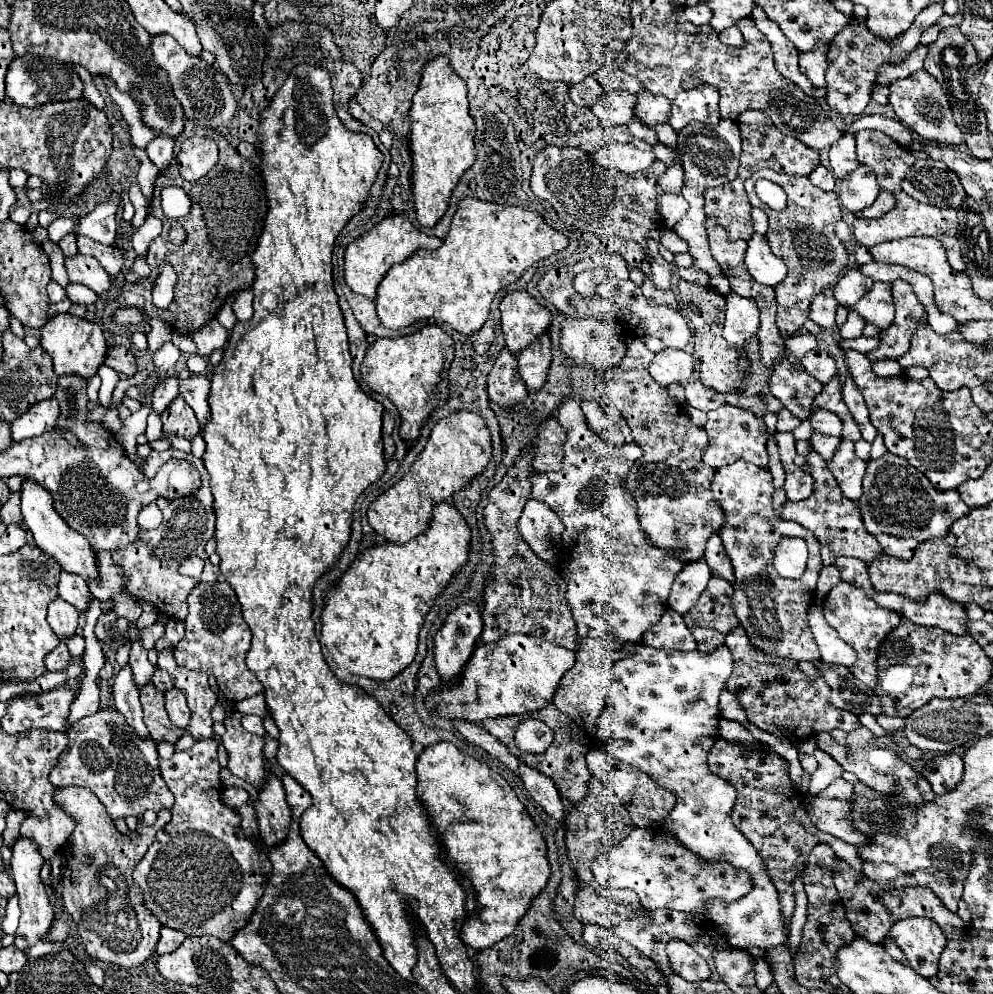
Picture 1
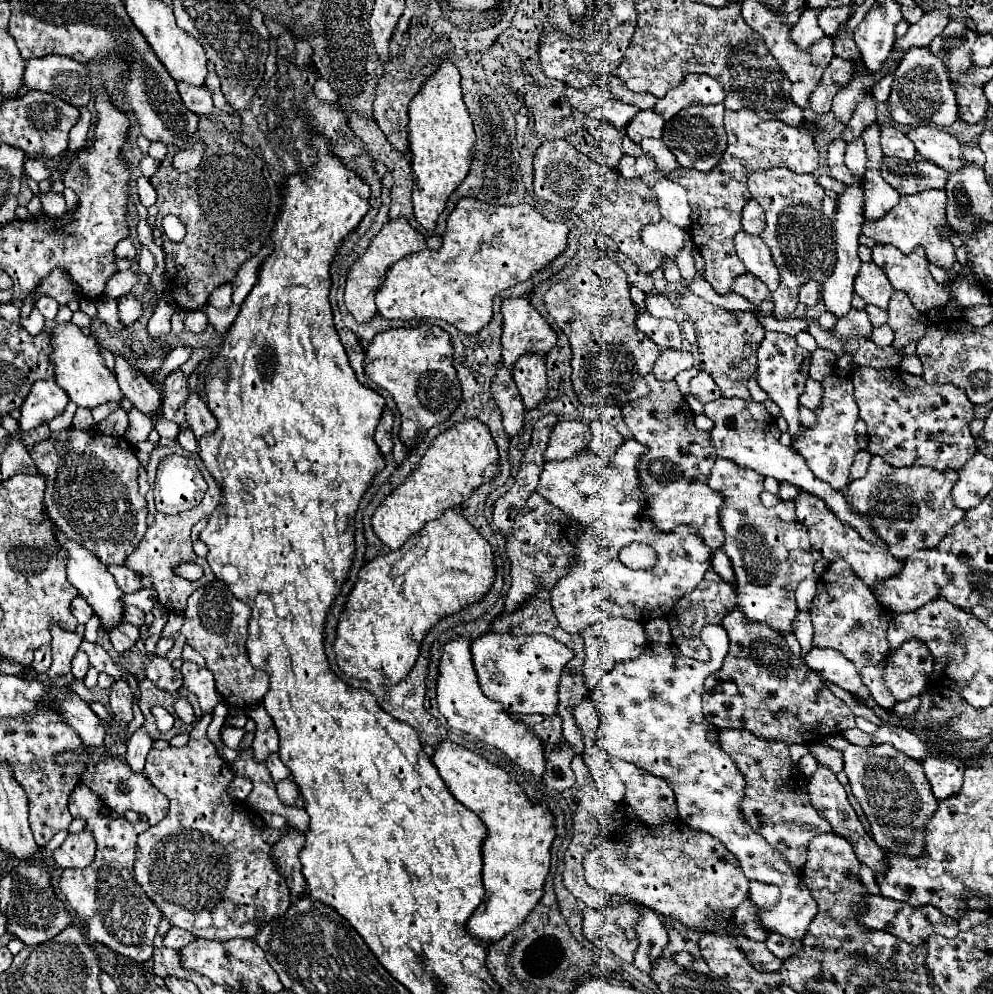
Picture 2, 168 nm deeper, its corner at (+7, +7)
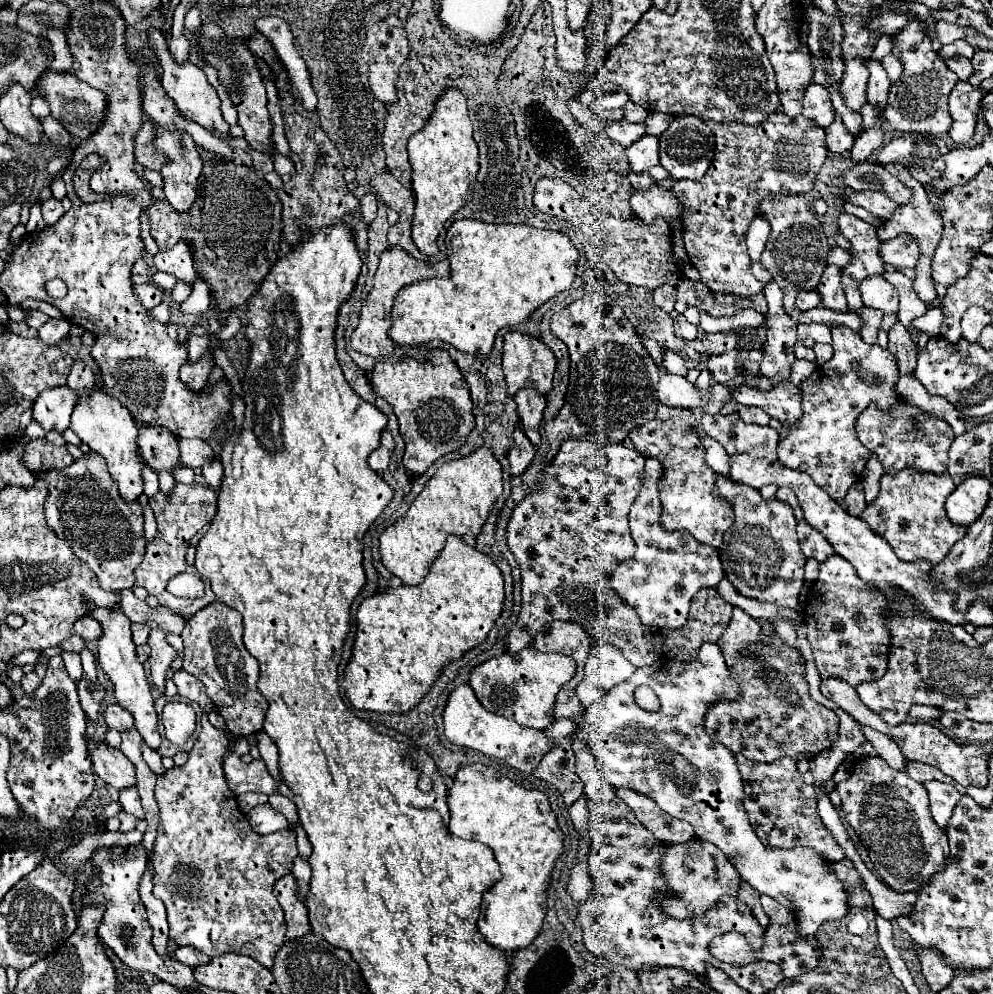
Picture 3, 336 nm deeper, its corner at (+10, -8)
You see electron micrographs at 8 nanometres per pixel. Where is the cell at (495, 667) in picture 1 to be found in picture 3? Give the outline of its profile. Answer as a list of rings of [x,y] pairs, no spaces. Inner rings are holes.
[[[523,648],[521,652],[505,652],[497,658],[489,658],[487,662],[475,666],[471,670],[471,678],[469,678],[471,688],[477,694],[477,700],[481,702],[481,706],[489,712],[501,714],[505,718],[511,718],[515,722],[519,722],[525,728],[535,728],[535,730],[547,730],[553,724],[553,708],[555,708],[555,696],[563,686],[563,654],[545,654],[539,652],[535,648]]]

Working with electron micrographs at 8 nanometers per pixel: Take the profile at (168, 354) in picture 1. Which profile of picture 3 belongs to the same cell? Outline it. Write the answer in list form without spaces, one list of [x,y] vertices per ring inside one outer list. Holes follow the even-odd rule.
[[[195,280],[193,282],[193,292],[187,300],[183,300],[177,308],[181,314],[211,314],[211,300],[209,300],[209,288],[207,284],[203,284],[203,280]]]

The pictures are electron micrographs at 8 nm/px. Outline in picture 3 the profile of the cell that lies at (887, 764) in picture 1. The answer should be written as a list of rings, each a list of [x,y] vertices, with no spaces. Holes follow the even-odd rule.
[[[868,756],[855,762],[849,778],[837,786],[837,792],[843,800],[843,814],[867,848],[877,876],[897,892],[913,892],[921,888],[947,860],[947,834],[935,824],[935,820],[931,820],[925,786],[911,780],[905,772],[891,768],[881,757]]]

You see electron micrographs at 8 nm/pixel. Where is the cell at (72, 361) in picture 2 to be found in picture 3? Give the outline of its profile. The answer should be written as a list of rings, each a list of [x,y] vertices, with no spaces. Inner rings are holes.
[[[93,388],[91,394],[79,394],[79,400],[75,404],[71,426],[69,426],[93,452],[101,454],[107,460],[111,476],[117,480],[119,492],[127,502],[133,502],[143,492],[143,480],[141,480],[141,456],[139,448],[135,444],[137,436],[137,424],[123,408],[119,400],[109,396],[103,388]]]

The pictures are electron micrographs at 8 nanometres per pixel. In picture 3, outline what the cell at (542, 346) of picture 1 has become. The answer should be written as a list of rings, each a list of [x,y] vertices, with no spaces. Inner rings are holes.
[[[521,388],[513,398],[517,402],[517,414],[521,418],[523,432],[535,446],[539,446],[539,424],[545,410],[545,396],[535,388]]]

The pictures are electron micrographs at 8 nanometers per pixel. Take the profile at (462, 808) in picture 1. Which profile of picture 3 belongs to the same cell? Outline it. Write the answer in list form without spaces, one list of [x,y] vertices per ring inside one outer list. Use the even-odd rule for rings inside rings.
[[[463,764],[453,776],[453,784],[447,788],[449,804],[449,830],[461,838],[477,840],[489,846],[495,860],[503,868],[501,880],[497,880],[481,902],[481,916],[477,920],[479,932],[485,942],[503,952],[515,952],[531,944],[539,934],[547,896],[545,890],[551,880],[551,868],[555,858],[563,852],[563,832],[557,826],[549,800],[539,790],[527,790],[517,786],[509,778],[501,776],[483,764]]]

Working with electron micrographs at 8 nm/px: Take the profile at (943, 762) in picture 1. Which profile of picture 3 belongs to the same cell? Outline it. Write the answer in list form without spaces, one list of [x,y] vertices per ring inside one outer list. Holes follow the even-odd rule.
[[[937,780],[925,782],[925,788],[929,792],[929,808],[931,808],[933,820],[937,822],[937,826],[945,828],[949,818],[951,818],[953,808],[961,800],[961,794],[955,790],[955,786],[943,784],[943,782],[937,782]]]

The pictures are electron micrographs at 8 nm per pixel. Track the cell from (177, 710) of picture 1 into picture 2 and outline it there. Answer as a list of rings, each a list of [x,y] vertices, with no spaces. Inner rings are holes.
[[[154,657],[146,667],[146,677],[156,683],[156,687],[178,693],[182,687],[182,673],[172,667],[172,663],[166,657]]]

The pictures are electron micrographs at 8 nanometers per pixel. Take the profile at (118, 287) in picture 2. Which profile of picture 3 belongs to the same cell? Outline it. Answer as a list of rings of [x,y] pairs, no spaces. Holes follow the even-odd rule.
[[[135,284],[135,296],[139,298],[139,302],[143,304],[143,308],[153,308],[163,300],[163,290],[157,288],[155,284]]]

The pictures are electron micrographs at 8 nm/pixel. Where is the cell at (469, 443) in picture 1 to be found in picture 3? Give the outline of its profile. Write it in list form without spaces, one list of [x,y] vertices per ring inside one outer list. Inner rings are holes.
[[[483,446],[459,460],[441,464],[423,492],[411,502],[407,516],[401,516],[381,532],[379,552],[383,566],[401,578],[403,584],[421,584],[431,560],[443,548],[445,536],[457,534],[467,542],[475,540],[501,492],[501,464],[491,448]]]

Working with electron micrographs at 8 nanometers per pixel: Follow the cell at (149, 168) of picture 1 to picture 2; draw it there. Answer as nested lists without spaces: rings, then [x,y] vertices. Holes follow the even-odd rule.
[[[146,177],[138,179],[138,197],[140,197],[140,203],[146,205],[146,207],[156,203],[156,191],[154,191],[154,187],[150,185],[150,181]]]

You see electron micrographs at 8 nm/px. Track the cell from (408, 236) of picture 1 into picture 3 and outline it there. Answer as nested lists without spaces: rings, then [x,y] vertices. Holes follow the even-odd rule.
[[[393,246],[387,248],[381,258],[379,258],[379,268],[373,280],[373,290],[369,292],[367,300],[361,306],[359,312],[359,324],[351,334],[351,346],[359,352],[365,352],[367,356],[387,356],[393,352],[395,344],[393,340],[387,336],[387,326],[391,326],[391,304],[395,298],[395,292],[411,282],[417,282],[421,278],[433,278],[433,276],[443,276],[447,272],[447,262],[439,262],[439,268],[433,266],[431,262],[423,262],[423,260],[415,260],[411,258],[411,254],[407,254],[403,248]]]

